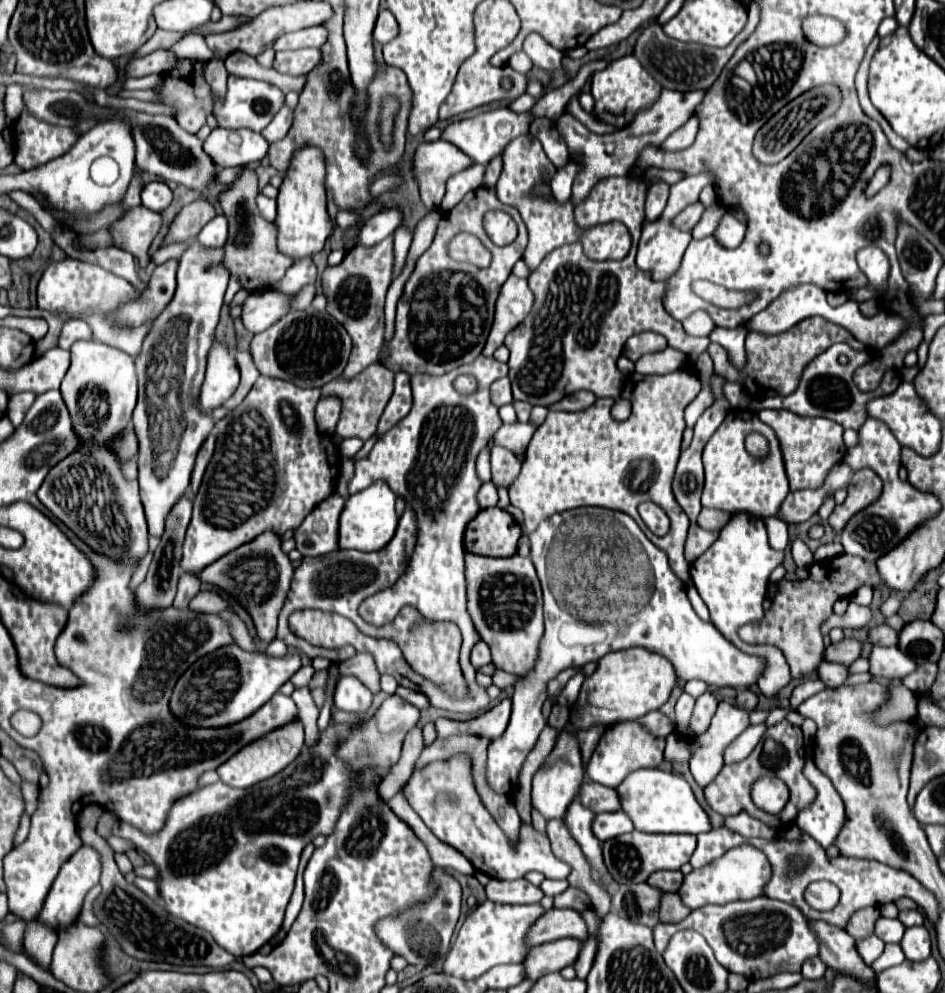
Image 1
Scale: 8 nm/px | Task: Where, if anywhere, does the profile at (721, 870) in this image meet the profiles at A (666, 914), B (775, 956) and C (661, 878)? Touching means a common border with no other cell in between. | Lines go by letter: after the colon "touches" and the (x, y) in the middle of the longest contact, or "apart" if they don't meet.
A: touches (683, 902)
B: touches (727, 903)
C: touches (681, 884)

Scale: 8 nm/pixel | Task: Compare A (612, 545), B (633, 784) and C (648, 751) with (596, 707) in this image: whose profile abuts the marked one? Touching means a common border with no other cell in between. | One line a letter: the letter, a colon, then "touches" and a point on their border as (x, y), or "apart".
A: touches (645, 649)
B: apart
C: touches (621, 721)

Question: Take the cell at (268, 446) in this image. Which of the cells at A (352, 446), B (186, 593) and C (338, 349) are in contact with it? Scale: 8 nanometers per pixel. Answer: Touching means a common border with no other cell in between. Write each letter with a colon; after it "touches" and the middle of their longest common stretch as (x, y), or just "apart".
A: touches (339, 451)
B: touches (189, 573)
C: touches (290, 381)

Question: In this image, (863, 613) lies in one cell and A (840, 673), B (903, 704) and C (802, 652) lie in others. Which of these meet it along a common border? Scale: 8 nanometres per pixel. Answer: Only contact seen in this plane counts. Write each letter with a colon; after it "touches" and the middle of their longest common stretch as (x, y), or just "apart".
A: apart
B: apart
C: touches (822, 623)

